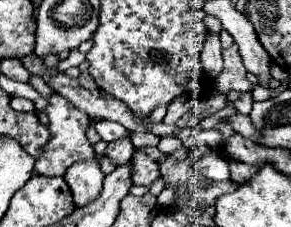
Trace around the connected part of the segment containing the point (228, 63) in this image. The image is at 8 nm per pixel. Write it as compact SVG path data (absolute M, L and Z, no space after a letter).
M221 29L219 37L221 37L221 45L223 45L223 71L215 79L217 91L221 91L223 95L227 95L229 91L243 91L243 93L253 91L253 85L245 77L247 71L241 63L237 43L225 29Z

